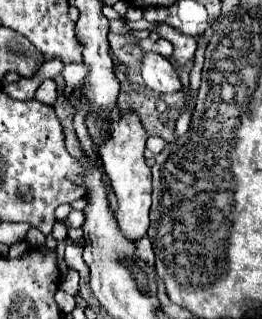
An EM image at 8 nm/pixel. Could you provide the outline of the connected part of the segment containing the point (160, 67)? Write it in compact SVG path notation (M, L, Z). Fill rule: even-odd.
M156 51L142 53L142 77L146 87L156 93L174 93L178 91L178 73L172 63Z

